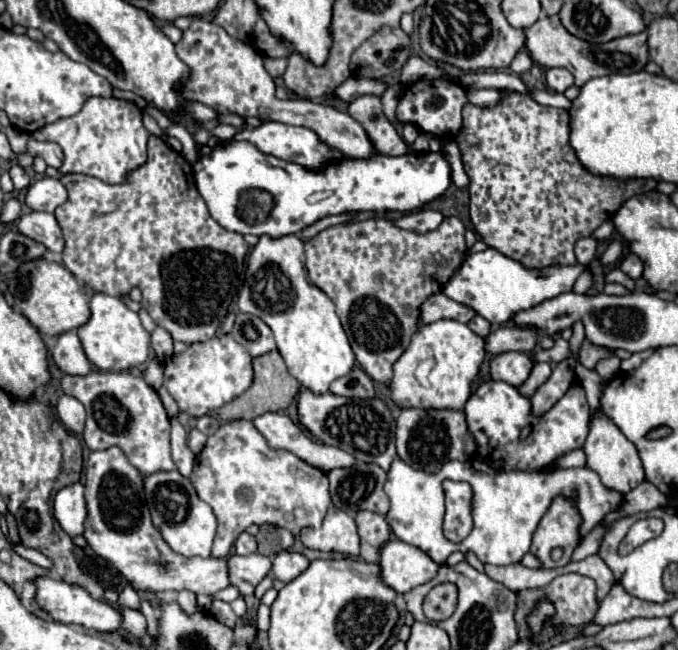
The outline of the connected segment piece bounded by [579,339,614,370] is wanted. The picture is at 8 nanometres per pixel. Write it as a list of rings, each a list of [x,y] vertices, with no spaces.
[[[585,339],[579,352],[579,361],[586,368],[593,370],[600,359],[613,355],[606,349],[595,346]]]

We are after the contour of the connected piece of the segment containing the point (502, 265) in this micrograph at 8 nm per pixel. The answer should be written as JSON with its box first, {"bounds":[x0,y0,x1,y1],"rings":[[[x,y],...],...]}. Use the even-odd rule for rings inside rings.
{"bounds":[442,248,584,324],"rings":[[[488,248],[478,254],[468,254],[466,262],[458,268],[458,274],[454,274],[454,278],[450,280],[450,286],[446,286],[446,290],[442,292],[448,294],[452,300],[474,308],[488,322],[504,324],[522,310],[534,308],[544,300],[556,298],[562,292],[570,292],[572,284],[584,270],[584,264],[574,264],[556,266],[554,270],[544,270],[542,274],[536,274],[536,270],[526,270],[520,262],[514,262],[494,248]]]}

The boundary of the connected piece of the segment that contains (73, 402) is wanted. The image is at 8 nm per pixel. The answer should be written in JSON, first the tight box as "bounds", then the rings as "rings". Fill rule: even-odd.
{"bounds":[56,396,86,434],"rings":[[[62,396],[56,404],[56,412],[60,422],[66,426],[66,430],[74,434],[82,434],[84,430],[84,420],[86,420],[86,410],[82,402],[78,402],[74,396]]]}

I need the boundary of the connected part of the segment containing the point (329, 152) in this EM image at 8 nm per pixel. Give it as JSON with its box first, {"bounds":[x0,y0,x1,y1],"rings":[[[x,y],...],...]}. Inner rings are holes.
{"bounds":[234,122,344,172],"rings":[[[264,122],[254,130],[240,130],[234,136],[234,140],[248,140],[258,150],[262,150],[264,154],[272,154],[272,156],[276,156],[280,160],[290,160],[294,164],[304,166],[306,170],[312,170],[312,172],[324,172],[328,166],[338,164],[344,158],[338,150],[330,148],[324,140],[320,140],[318,134],[312,132],[310,128],[288,126],[288,124],[282,124],[282,122]]]}

